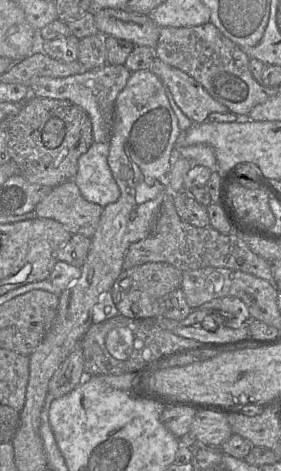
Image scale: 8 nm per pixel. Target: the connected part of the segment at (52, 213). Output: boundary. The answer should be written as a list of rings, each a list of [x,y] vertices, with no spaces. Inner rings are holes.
[[[73,181],[60,184],[35,207],[36,218],[52,219],[62,224],[72,235],[81,234],[91,238],[100,221],[103,207],[87,201]]]

